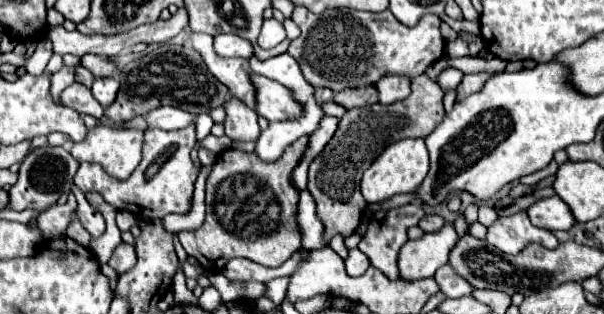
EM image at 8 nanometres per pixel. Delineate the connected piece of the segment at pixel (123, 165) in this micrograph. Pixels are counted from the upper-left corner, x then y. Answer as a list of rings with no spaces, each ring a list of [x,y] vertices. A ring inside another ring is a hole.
[[[97,125],[81,143],[75,143],[71,155],[77,161],[97,163],[115,179],[127,179],[141,161],[143,131]]]

